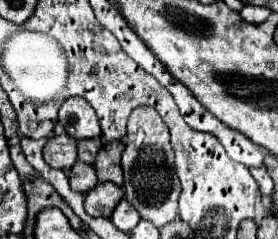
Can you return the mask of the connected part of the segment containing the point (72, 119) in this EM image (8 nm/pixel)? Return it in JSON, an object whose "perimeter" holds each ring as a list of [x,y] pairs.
{"perimeter":[[[69,97],[59,107],[59,123],[73,139],[101,137],[101,127],[93,107],[83,97]]]}

